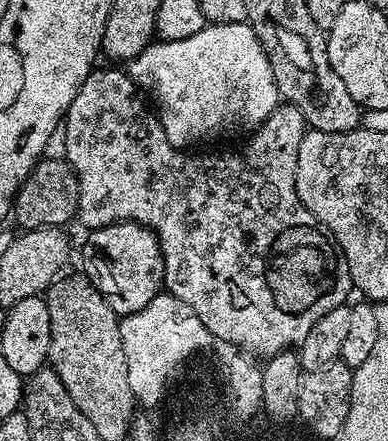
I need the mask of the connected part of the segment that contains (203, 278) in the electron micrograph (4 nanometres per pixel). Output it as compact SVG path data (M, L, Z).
M95 68L90 71L90 75L86 77L84 84L80 84L80 92L76 92L76 100L72 100L72 104L68 108L68 112L64 119L64 125L67 132L67 152L65 161L69 162L70 167L74 169L74 175L78 181L77 221L79 223L82 221L83 224L86 225L85 229L87 231L99 230L101 226L111 226L113 222L138 222L142 226L147 226L147 228L157 236L158 243L162 249L162 255L164 256L165 289L168 291L170 297L174 299L175 303L181 304L185 309L189 310L191 314L196 315L196 317L204 324L204 328L208 328L210 335L217 339L217 341L219 338L222 342L231 342L231 344L234 345L234 348L237 348L239 351L253 354L262 360L270 358L273 354L279 354L281 350L289 350L301 346L304 336L308 336L308 332L312 332L312 324L316 324L316 320L320 320L320 316L326 315L327 312L332 312L332 308L343 305L343 303L347 301L346 297L348 297L349 294L352 294L352 283L350 281L346 257L343 256L342 251L338 249L338 246L333 238L330 237L326 227L319 224L316 220L316 216L312 216L312 212L308 212L308 208L304 208L300 196L296 196L296 156L300 153L300 140L304 140L304 136L308 129L304 116L300 112L300 108L296 108L289 104L279 104L275 107L274 111L259 124L259 126L253 127L251 134L254 135L252 135L239 150L230 150L227 154L194 154L198 152L187 152L185 149L173 146L166 138L166 134L162 130L162 123L158 121L157 113L152 112L148 102L148 107L146 107L145 100L141 98L143 95L140 93L140 87L130 79L129 73L122 68L110 69L114 70L101 70L101 68Z

